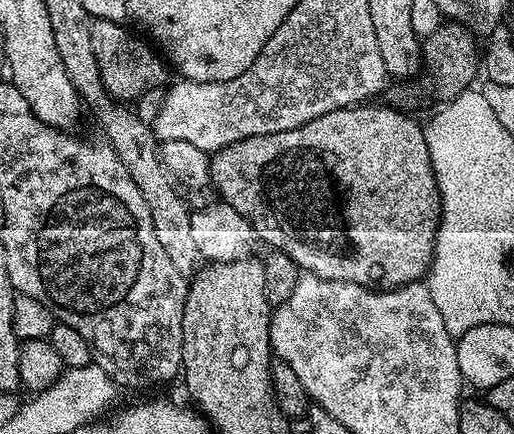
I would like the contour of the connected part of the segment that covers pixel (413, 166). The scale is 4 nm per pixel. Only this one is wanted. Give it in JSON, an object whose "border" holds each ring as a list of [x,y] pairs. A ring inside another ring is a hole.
{"border":[[[365,102],[360,106],[331,110],[303,126],[295,126],[295,130],[252,136],[226,148],[220,148],[212,153],[209,161],[209,178],[212,187],[214,189],[217,187],[217,192],[221,195],[218,197],[235,210],[239,210],[239,214],[243,214],[243,218],[253,225],[254,233],[260,239],[262,236],[270,244],[268,246],[270,249],[290,256],[302,273],[318,276],[324,280],[355,282],[388,290],[418,283],[433,267],[437,227],[441,221],[441,195],[431,166],[431,154],[427,150],[424,127],[420,123],[417,125],[409,117],[412,115],[408,111],[377,103],[381,102]]]}

